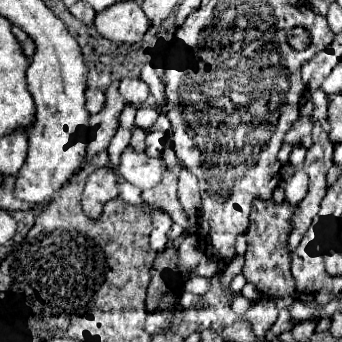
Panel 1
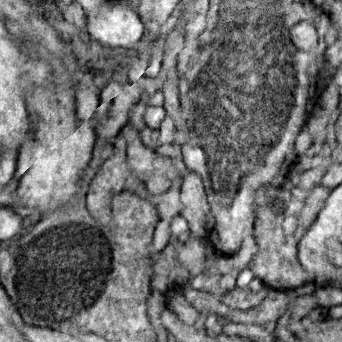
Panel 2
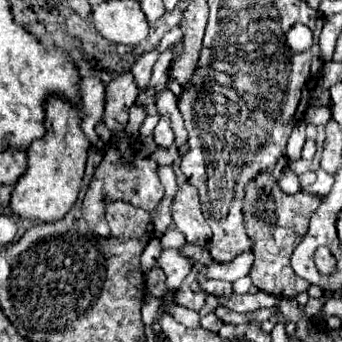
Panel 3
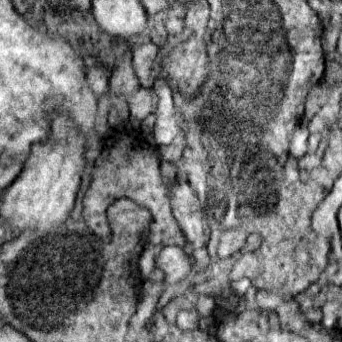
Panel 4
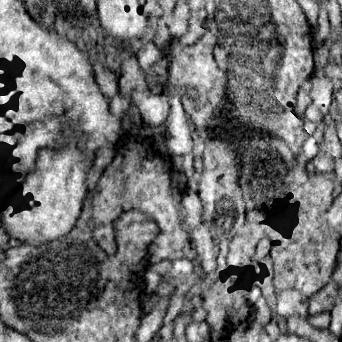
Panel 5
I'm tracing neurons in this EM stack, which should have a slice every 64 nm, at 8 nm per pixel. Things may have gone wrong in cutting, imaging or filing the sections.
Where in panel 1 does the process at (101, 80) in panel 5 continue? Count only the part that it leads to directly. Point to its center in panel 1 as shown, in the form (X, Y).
(96, 99)

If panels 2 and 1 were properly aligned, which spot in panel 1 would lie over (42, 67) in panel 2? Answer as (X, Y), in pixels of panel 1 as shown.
(49, 60)

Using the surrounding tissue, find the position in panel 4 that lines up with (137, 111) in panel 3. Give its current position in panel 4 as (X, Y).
(138, 107)

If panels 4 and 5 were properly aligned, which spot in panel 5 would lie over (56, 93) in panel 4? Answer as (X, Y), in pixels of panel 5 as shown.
(65, 97)

